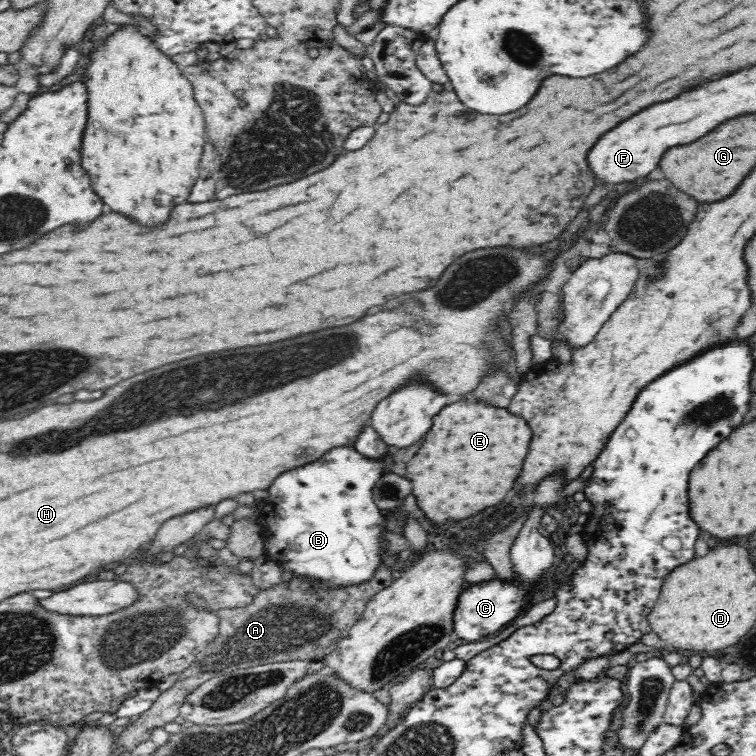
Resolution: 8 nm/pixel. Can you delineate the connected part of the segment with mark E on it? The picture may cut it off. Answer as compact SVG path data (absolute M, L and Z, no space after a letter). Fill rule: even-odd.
M460 400L446 406L434 418L432 430L406 468L408 478L414 482L418 506L434 522L468 518L488 506L496 506L498 502L494 500L504 500L514 488L530 440L532 432L526 420L510 410L482 400Z

